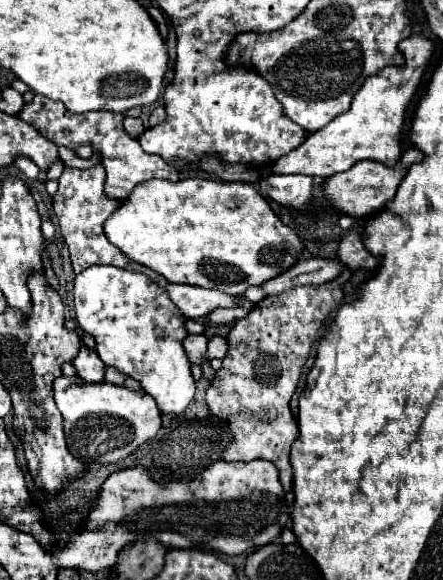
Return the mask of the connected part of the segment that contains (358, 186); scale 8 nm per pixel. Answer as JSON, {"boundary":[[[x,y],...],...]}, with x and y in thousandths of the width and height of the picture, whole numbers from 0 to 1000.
{"boundary":[[[844,276],[804,279],[790,293],[772,297],[772,300],[754,300],[740,307],[736,341],[767,366],[790,369],[804,379],[813,379],[840,366],[858,366],[871,355],[871,348],[880,348],[894,338],[894,328],[903,321],[903,314],[912,310],[916,297],[921,297],[921,290],[876,290],[876,286],[844,279]]]}

